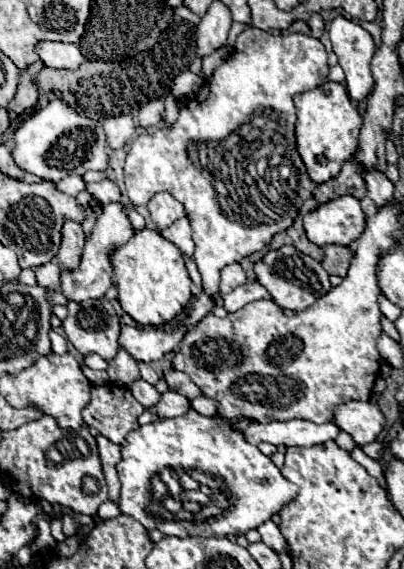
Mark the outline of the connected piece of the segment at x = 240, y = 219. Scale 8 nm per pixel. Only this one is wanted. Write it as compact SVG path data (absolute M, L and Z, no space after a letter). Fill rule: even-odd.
M245 29L243 33L239 33L235 45L233 45L233 53L231 57L219 65L213 75L205 81L205 85L195 93L195 97L191 101L185 103L185 107L179 111L179 119L171 125L171 127L159 127L155 133L145 133L145 135L139 135L133 143L131 143L131 149L129 149L129 155L127 155L127 161L125 161L125 185L127 185L127 195L131 199L133 205L147 205L149 199L161 191L167 191L171 193L179 203L183 203L185 211L187 211L187 217L191 221L191 227L193 227L193 241L195 241L195 263L199 267L199 273L203 277L203 289L205 293L195 297L193 303L191 303L191 311L189 311L189 319L187 323L189 325L197 325L199 319L203 319L211 307L213 307L213 293L219 291L219 271L223 269L223 265L229 265L229 263L239 263L243 257L255 253L255 251L261 251L265 247L269 247L271 239L275 233L279 231L285 231L293 225L295 217L299 215L299 209L301 205L313 197L313 189L317 187L309 175L307 175L307 169L301 161L301 155L297 151L297 141L295 141L295 107L293 107L293 95L297 93L303 93L303 91L309 91L309 89L315 89L317 85L321 85L325 79L327 79L327 73L329 73L329 65L327 65L327 53L325 53L325 47L319 39L311 37L311 35L301 35L301 33L289 33L289 35L271 35L269 31L263 31L263 29ZM217 183L223 183L225 189L227 189L227 195L219 193L217 191Z

